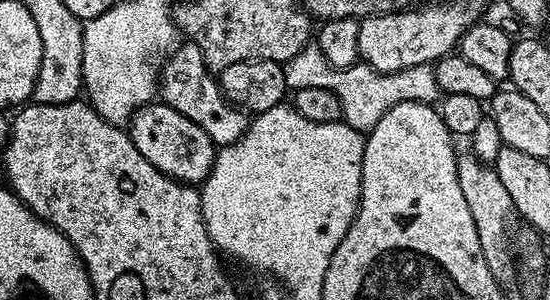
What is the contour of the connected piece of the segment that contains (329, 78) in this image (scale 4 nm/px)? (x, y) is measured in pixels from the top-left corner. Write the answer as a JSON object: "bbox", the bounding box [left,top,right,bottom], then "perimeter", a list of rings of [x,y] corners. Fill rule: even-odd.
{"bbox":[283,43,442,135],"perimeter":[[[314,43],[298,51],[298,55],[294,55],[289,61],[283,62],[283,67],[289,90],[295,91],[302,87],[322,87],[324,91],[338,95],[342,120],[365,135],[372,132],[378,119],[382,119],[382,115],[386,115],[390,107],[398,107],[398,103],[410,103],[411,101],[432,105],[439,102],[442,96],[436,71],[432,65],[406,67],[402,71],[393,73],[383,73],[363,63],[339,69],[330,64],[326,55],[322,55],[322,51]]]}

